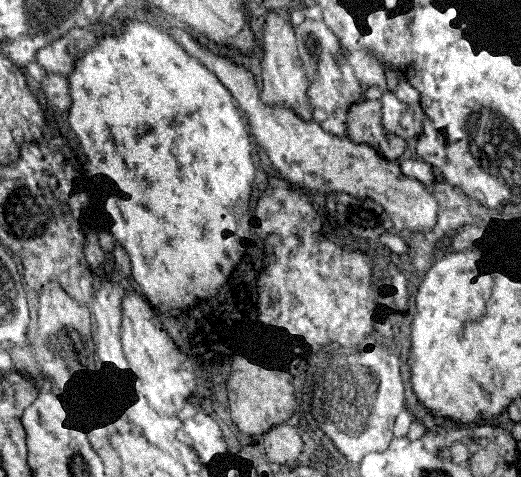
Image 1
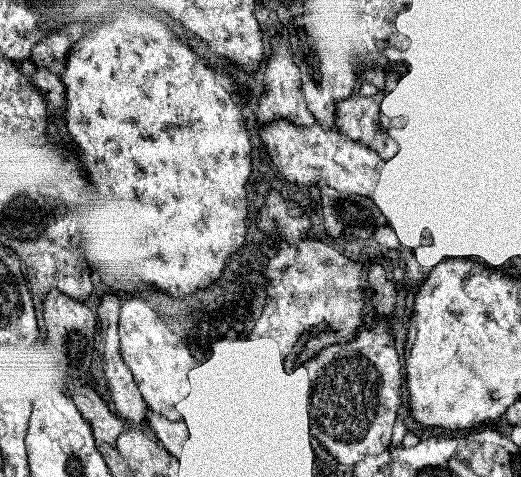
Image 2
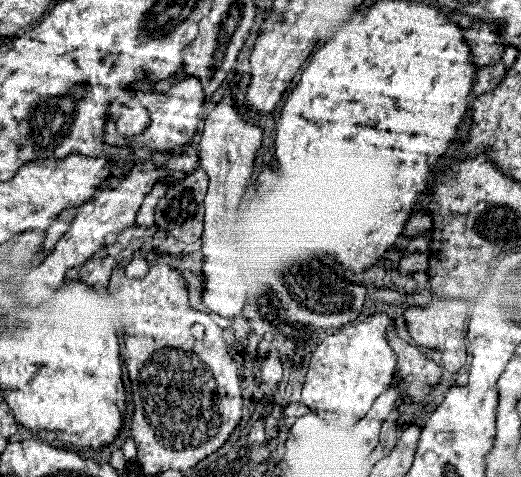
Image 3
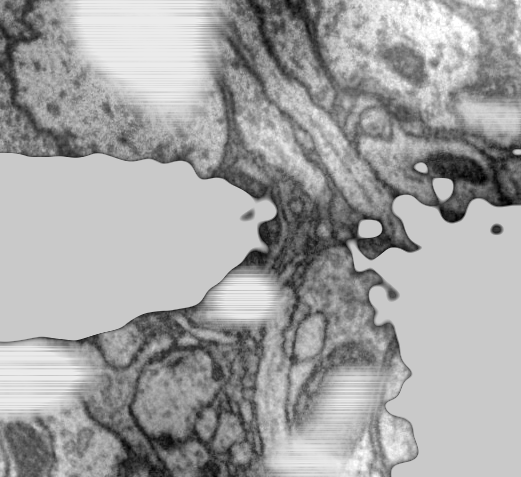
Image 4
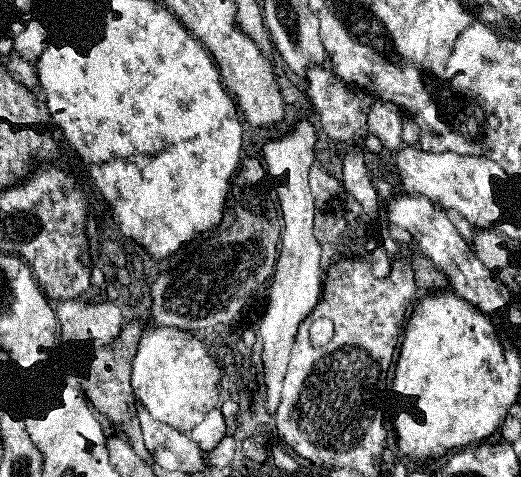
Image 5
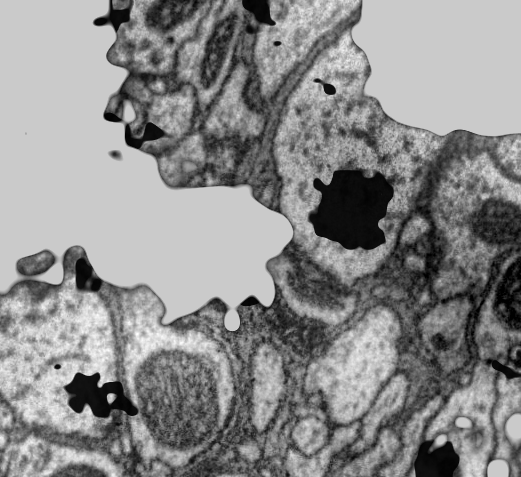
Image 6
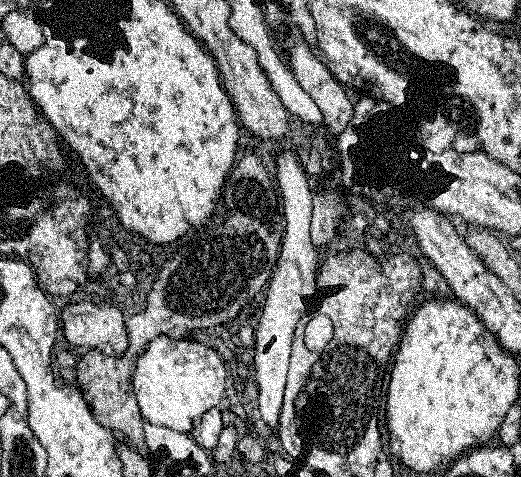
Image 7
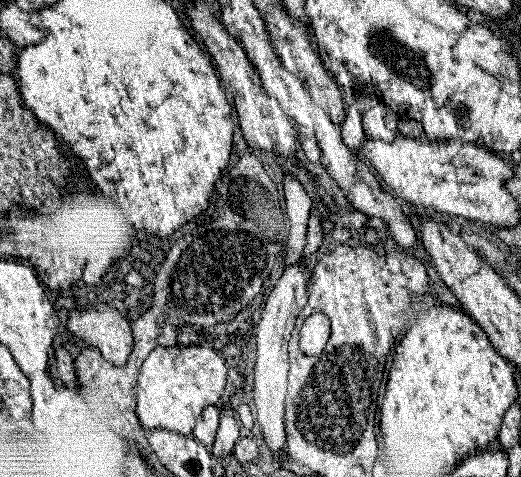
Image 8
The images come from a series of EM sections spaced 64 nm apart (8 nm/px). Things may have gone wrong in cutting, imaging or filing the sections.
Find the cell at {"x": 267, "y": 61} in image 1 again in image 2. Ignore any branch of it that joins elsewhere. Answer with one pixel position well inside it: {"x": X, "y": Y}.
{"x": 284, "y": 100}

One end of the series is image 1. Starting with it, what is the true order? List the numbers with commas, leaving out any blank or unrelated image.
1, 2, 6, 3, 5, 7, 8, 4

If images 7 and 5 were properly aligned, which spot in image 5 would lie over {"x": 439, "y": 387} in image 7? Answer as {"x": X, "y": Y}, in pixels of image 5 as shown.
{"x": 439, "y": 387}

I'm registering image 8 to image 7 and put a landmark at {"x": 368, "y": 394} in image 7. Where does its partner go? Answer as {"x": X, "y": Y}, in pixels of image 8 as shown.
{"x": 368, "y": 394}

